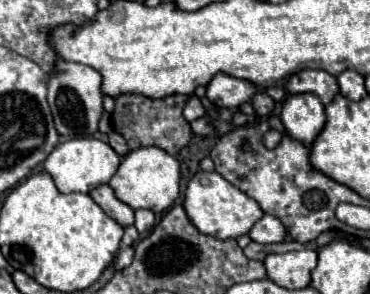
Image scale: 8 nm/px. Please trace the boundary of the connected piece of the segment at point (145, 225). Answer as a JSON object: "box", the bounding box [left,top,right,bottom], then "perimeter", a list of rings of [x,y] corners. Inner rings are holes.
{"box":[134,209,156,233],"perimeter":[[[136,209],[134,211],[134,217],[136,217],[134,225],[136,225],[136,229],[140,233],[146,231],[146,229],[150,229],[154,225],[154,221],[156,221],[156,215],[152,211],[148,211],[148,209]]]}

